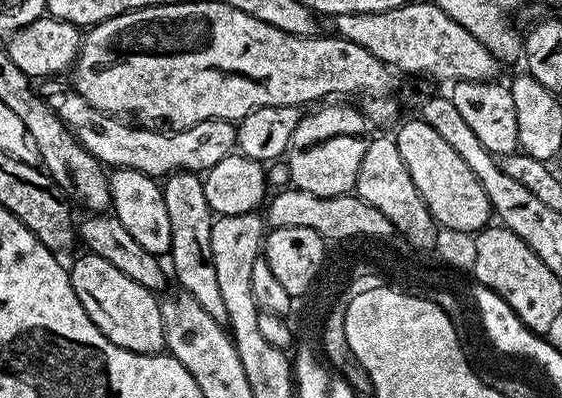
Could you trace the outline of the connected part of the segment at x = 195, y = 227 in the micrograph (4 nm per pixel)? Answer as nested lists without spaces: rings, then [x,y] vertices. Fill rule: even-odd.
[[[174,171],[164,180],[161,192],[167,205],[167,218],[171,221],[171,249],[167,259],[171,264],[172,278],[173,275],[177,278],[176,286],[195,297],[195,301],[203,305],[203,310],[215,317],[215,321],[228,324],[227,309],[223,305],[211,253],[211,229],[215,216],[207,205],[207,193],[203,193],[202,176],[192,171]]]

